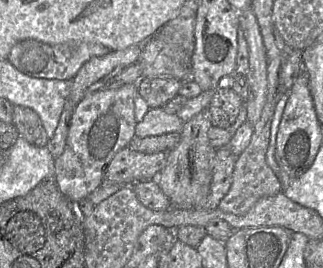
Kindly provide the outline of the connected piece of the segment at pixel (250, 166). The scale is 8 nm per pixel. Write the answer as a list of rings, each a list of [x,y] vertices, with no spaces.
[[[283,57],[270,58],[268,60],[267,72],[267,93],[266,101],[261,112],[260,119],[253,126],[254,131],[249,145],[245,148],[235,163],[233,171],[233,180],[229,192],[221,200],[218,208],[224,213],[237,216],[245,215],[261,198],[275,196],[282,191],[282,185],[274,171],[269,167],[266,161],[266,152],[270,140],[271,122],[276,103],[283,95],[280,93],[280,72],[282,70]]]

